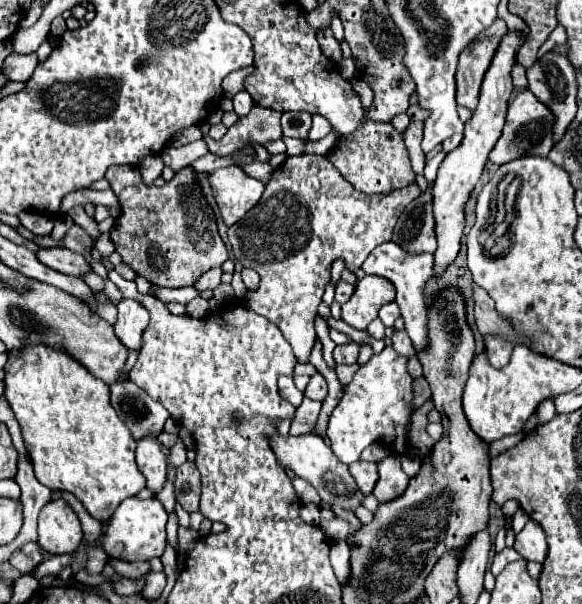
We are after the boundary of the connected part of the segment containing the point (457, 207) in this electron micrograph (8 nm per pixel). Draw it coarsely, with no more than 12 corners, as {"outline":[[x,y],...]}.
{"outline":[[502,39],[460,147],[432,185],[434,275],[460,251],[464,207],[502,133],[524,41]]}

